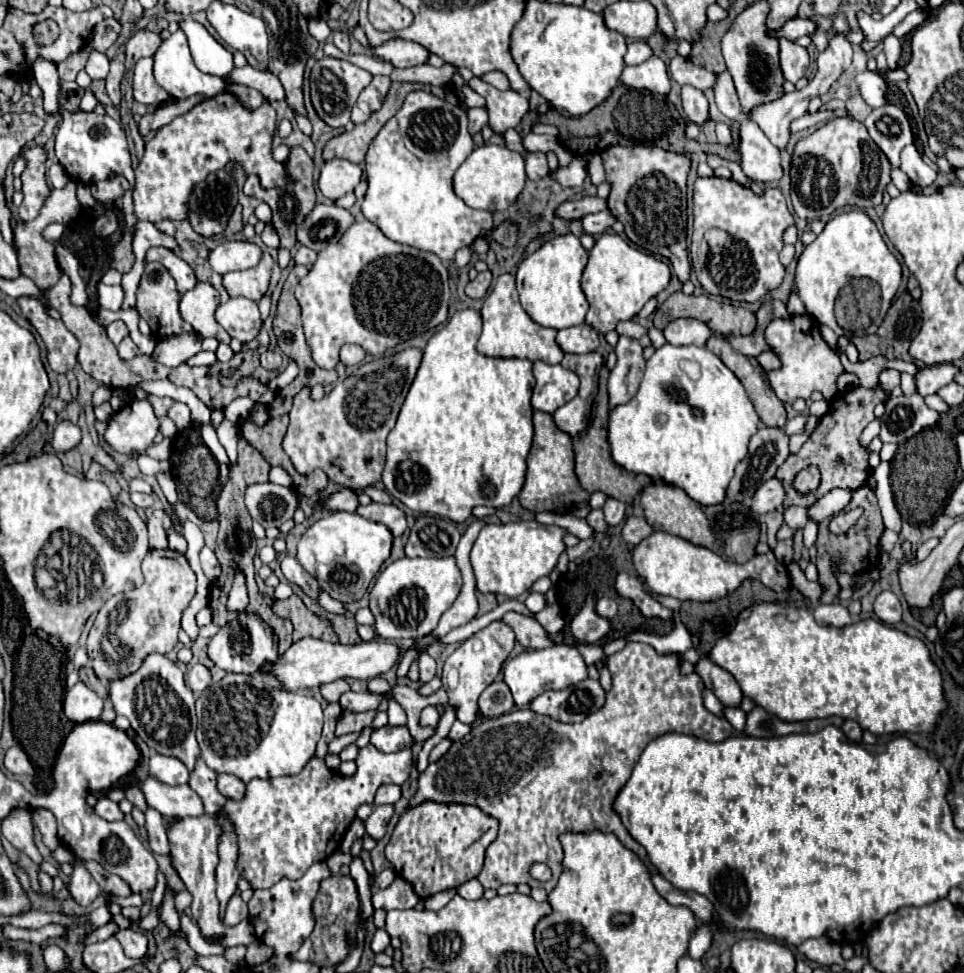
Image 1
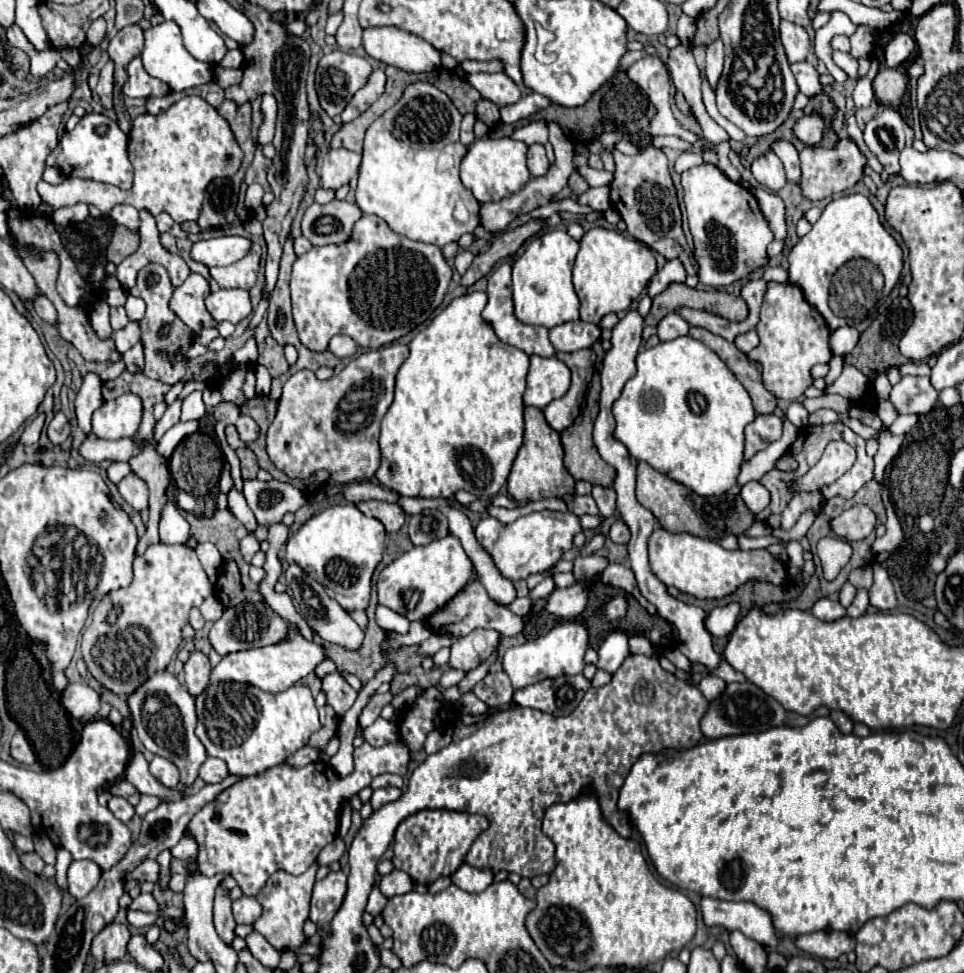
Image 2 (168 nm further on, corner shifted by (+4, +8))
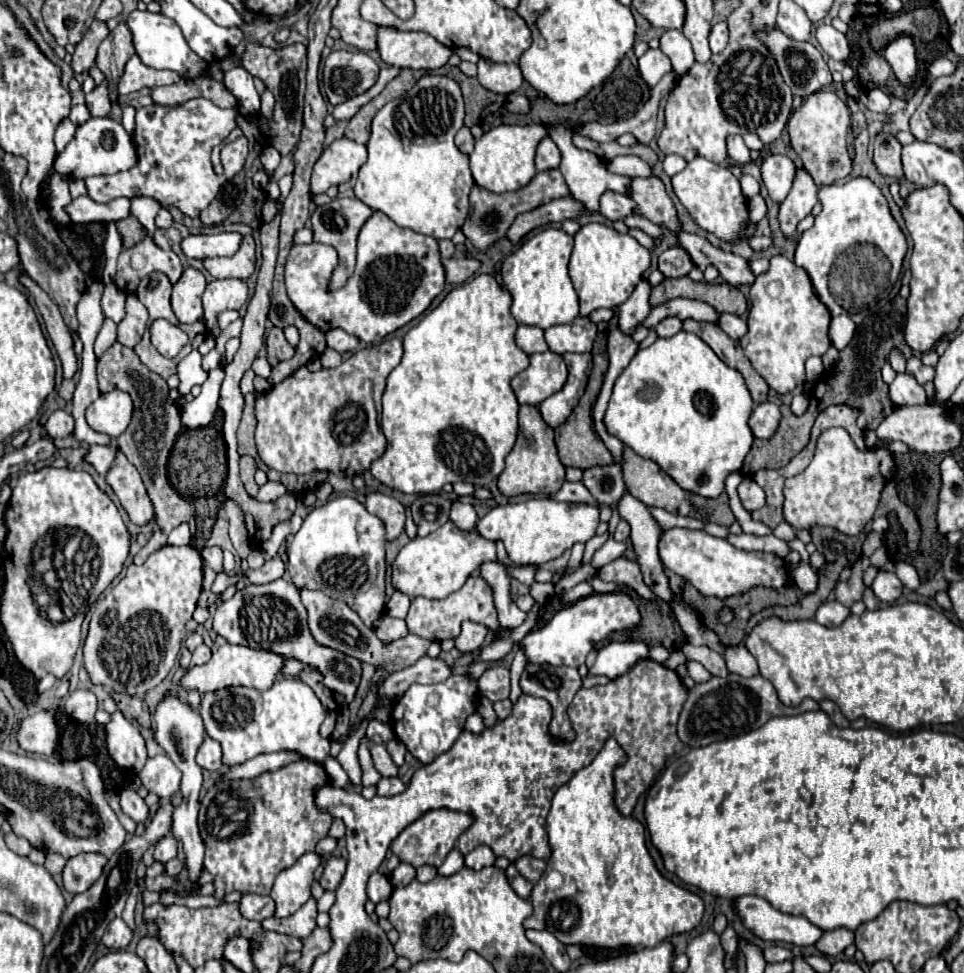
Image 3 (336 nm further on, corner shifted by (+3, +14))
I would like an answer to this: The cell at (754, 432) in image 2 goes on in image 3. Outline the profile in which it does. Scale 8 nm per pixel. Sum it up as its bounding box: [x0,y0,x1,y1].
[749,402,781,440]

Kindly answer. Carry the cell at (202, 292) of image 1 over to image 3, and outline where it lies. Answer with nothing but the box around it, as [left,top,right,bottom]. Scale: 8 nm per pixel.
[171,268,207,324]

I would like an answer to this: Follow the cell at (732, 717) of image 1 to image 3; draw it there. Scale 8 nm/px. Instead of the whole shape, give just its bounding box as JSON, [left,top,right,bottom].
[687,662,713,684]

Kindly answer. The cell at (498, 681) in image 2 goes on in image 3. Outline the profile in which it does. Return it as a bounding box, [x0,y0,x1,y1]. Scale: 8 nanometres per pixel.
[479,666,509,702]

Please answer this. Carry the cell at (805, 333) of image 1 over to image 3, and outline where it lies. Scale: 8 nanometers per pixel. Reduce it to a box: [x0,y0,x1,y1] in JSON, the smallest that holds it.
[739,256,831,392]

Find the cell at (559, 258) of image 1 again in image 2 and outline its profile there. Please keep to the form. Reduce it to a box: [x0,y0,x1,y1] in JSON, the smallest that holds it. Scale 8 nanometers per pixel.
[512,230,580,328]

